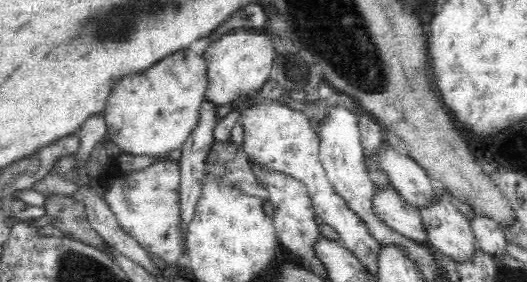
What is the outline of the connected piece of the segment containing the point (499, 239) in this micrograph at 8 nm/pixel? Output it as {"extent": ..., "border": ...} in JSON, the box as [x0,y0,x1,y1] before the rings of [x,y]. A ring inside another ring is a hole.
{"extent":[471,216,509,257],"border":[[[476,216],[471,222],[471,229],[475,234],[477,248],[483,250],[486,255],[492,257],[509,256],[506,250],[509,242],[505,237],[504,230],[498,223],[490,218]]]}

